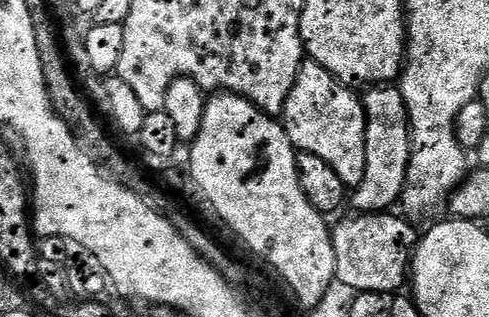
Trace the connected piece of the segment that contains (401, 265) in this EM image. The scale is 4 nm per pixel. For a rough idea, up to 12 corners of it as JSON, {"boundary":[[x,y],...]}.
{"boundary":[[393,212],[332,227],[336,281],[392,295],[419,230]]}

